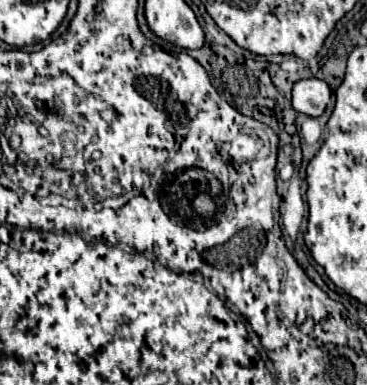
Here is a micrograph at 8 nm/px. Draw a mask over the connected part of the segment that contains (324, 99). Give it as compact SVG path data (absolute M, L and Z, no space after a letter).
M316 77L302 79L294 85L292 105L298 113L304 113L308 117L320 117L330 103L330 95L332 91L324 81Z

